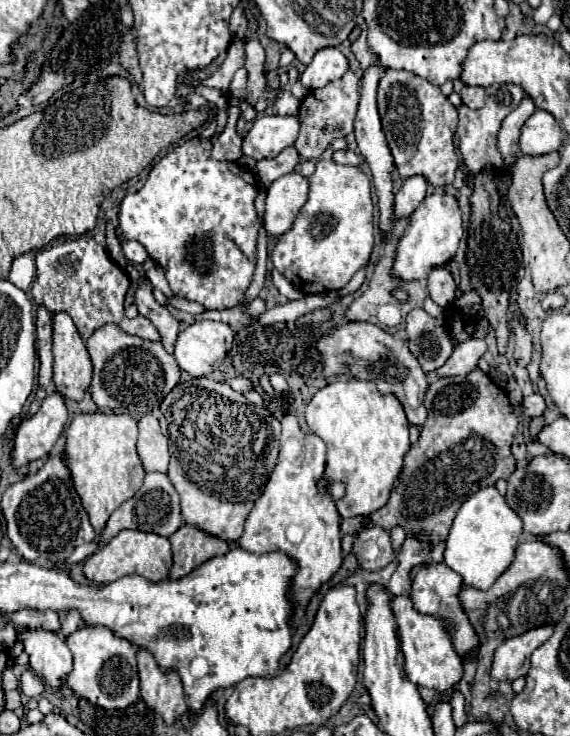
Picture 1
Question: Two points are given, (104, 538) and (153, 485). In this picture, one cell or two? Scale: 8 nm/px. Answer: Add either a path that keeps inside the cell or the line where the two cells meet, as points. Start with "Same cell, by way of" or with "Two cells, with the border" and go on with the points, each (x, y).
Same cell, by way of (125, 512), (142, 491)

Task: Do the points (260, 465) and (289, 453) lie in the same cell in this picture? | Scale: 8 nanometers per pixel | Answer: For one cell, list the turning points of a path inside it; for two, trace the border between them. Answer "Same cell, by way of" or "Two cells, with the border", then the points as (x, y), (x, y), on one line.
Two cells, with the border (247, 518), (255, 506), (255, 501), (263, 494), (263, 489), (265, 489), (265, 485), (269, 482), (269, 477), (275, 468), (280, 449), (281, 422)

